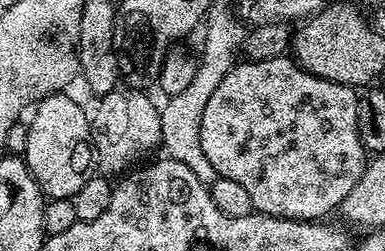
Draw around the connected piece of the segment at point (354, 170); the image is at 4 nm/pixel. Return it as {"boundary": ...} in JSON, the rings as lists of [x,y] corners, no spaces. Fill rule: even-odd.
{"boundary":[[[288,55],[266,60],[246,59],[244,62],[234,64],[233,69],[223,78],[223,82],[219,82],[215,94],[211,94],[207,106],[203,106],[203,118],[199,126],[199,142],[203,142],[203,154],[207,154],[207,162],[211,162],[211,166],[215,166],[218,176],[231,178],[231,182],[239,182],[239,186],[244,186],[247,195],[251,197],[254,213],[288,220],[317,222],[328,217],[325,216],[328,212],[336,213],[340,209],[343,198],[347,198],[347,194],[351,194],[351,189],[355,186],[355,182],[359,182],[367,163],[367,153],[361,145],[357,129],[357,97],[358,93],[354,89],[311,74],[306,68],[301,67],[296,59],[290,58]]]}

